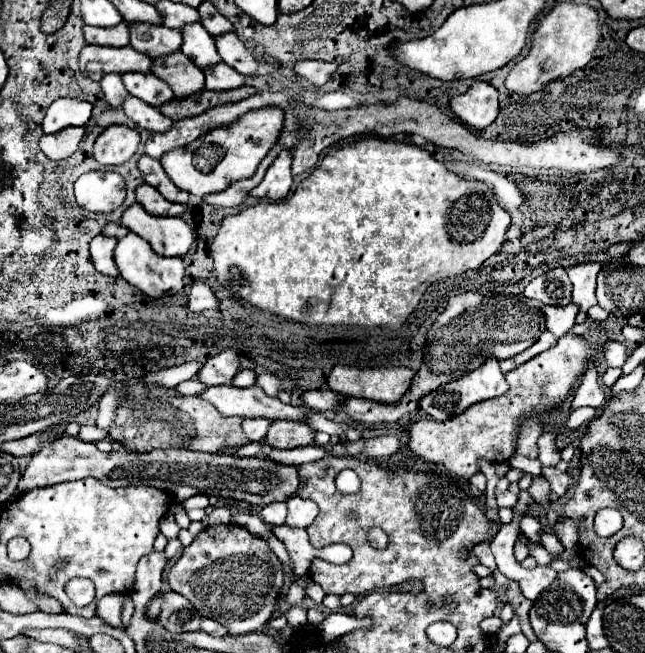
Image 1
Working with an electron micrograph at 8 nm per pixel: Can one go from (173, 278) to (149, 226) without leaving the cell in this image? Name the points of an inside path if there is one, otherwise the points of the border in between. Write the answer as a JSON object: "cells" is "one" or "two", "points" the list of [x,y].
{"cells":"two","points":[[130,230],[145,239],[155,253],[165,257],[183,258]]}

